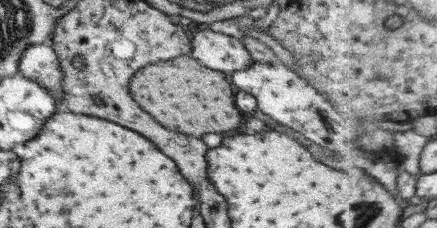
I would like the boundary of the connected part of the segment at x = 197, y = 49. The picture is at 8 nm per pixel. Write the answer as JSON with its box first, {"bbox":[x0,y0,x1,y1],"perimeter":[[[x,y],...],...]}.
{"bbox":[191,30,255,71],"perimeter":[[[199,30],[194,33],[191,43],[193,57],[215,71],[244,70],[255,62],[241,39],[224,33]]]}

